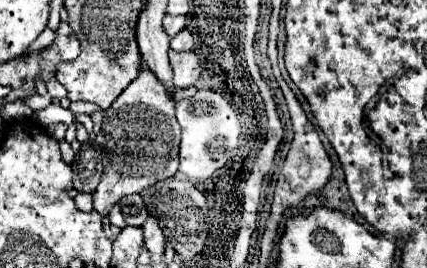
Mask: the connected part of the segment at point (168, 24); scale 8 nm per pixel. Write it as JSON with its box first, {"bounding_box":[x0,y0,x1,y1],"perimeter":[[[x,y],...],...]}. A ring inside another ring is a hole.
{"bounding_box":[163,16,187,36],"perimeter":[[[165,16],[165,20],[163,20],[163,24],[165,24],[165,32],[169,34],[169,36],[175,36],[177,32],[181,32],[185,26],[187,26],[187,16]]]}

